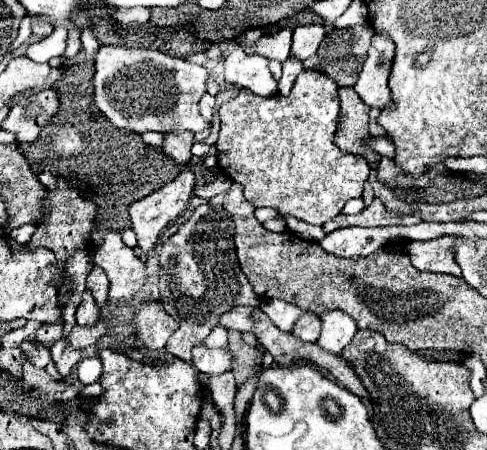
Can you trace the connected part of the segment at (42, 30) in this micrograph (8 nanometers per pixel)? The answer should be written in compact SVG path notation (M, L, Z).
M32 18L32 36L46 38L52 34L52 30L54 30L54 26L50 22L44 22L40 18Z

